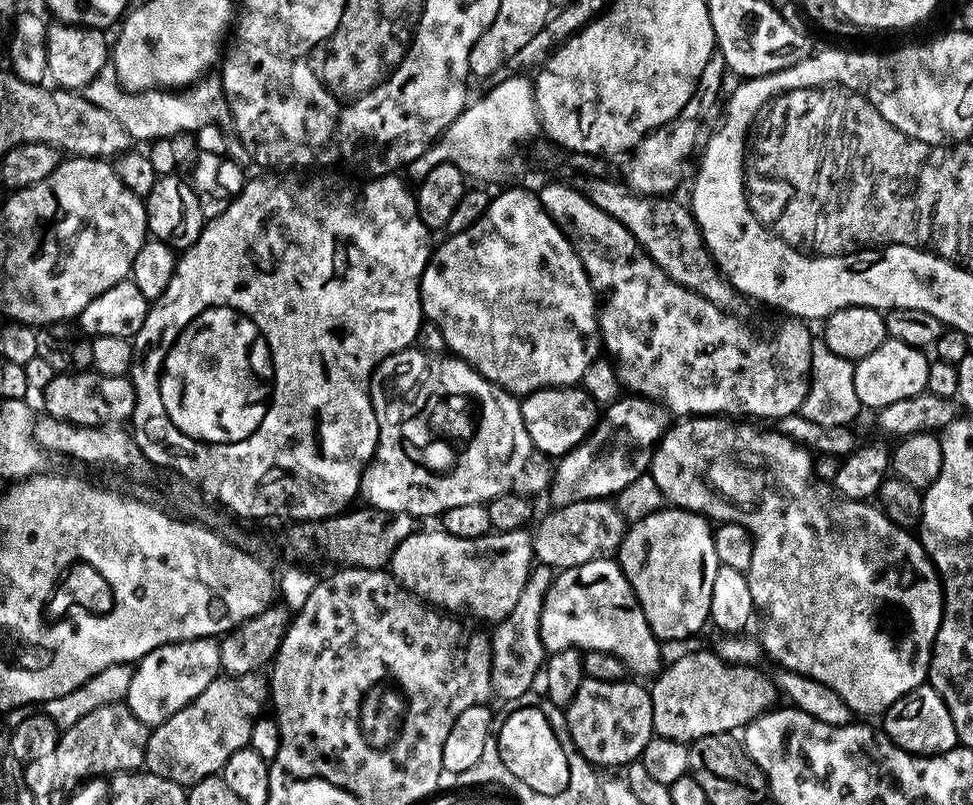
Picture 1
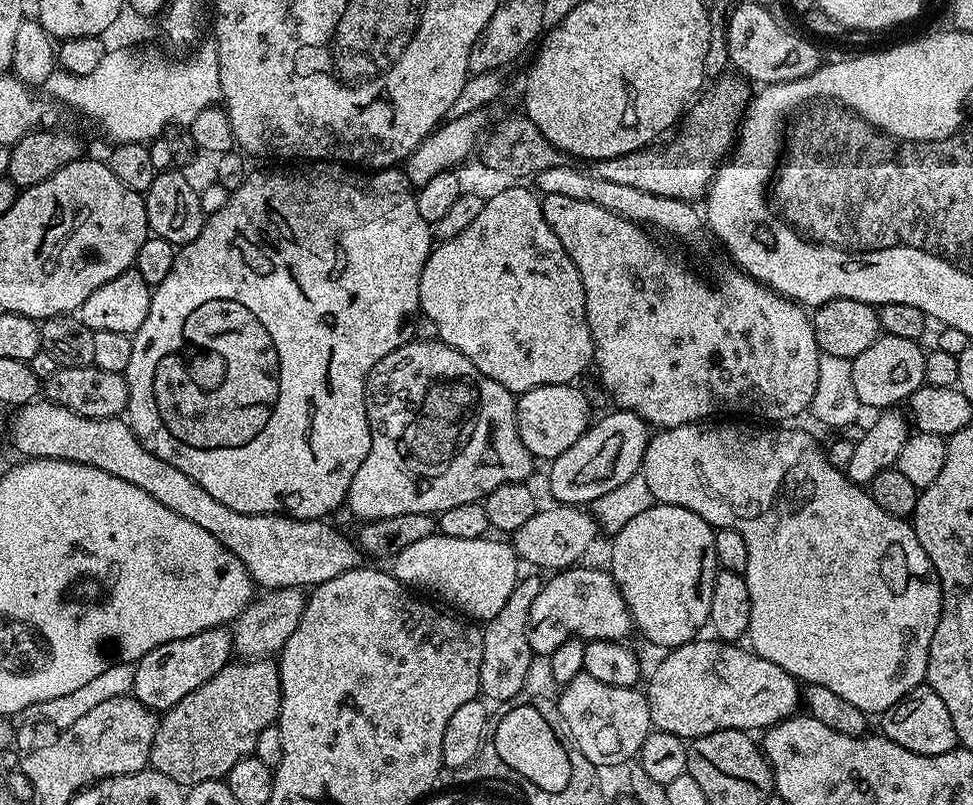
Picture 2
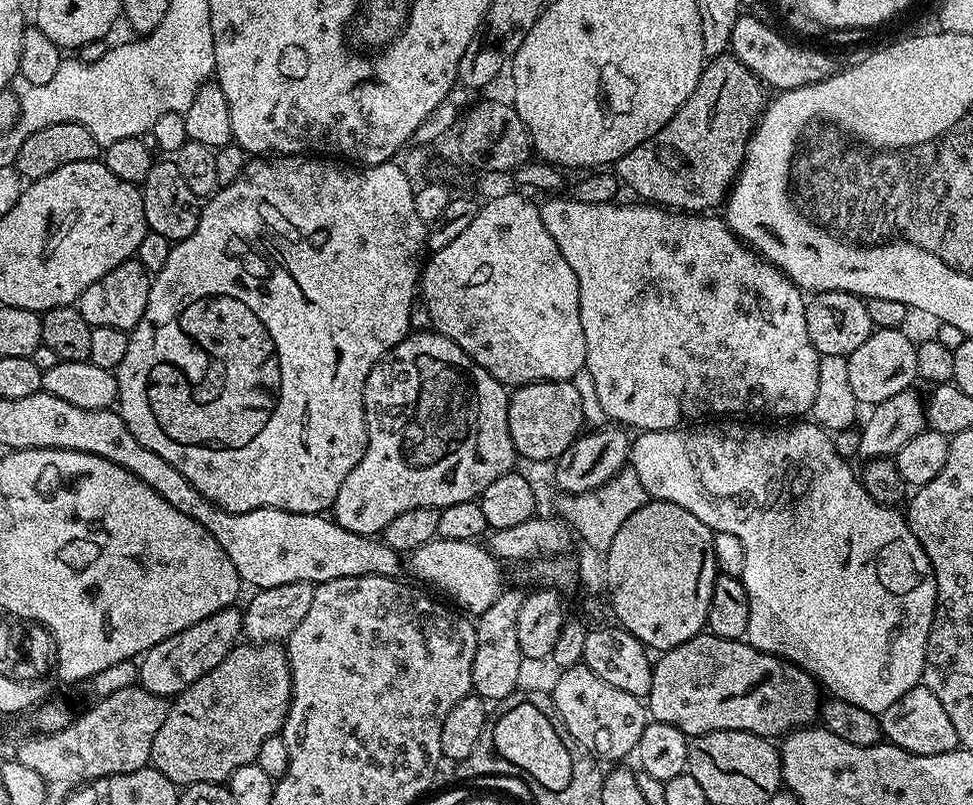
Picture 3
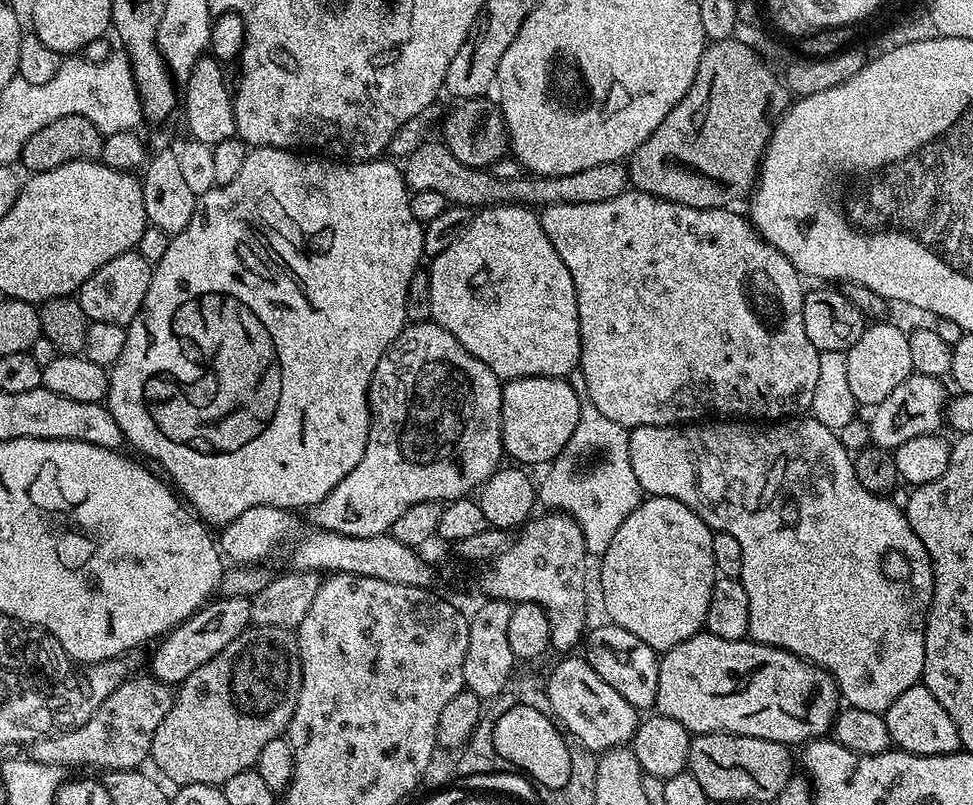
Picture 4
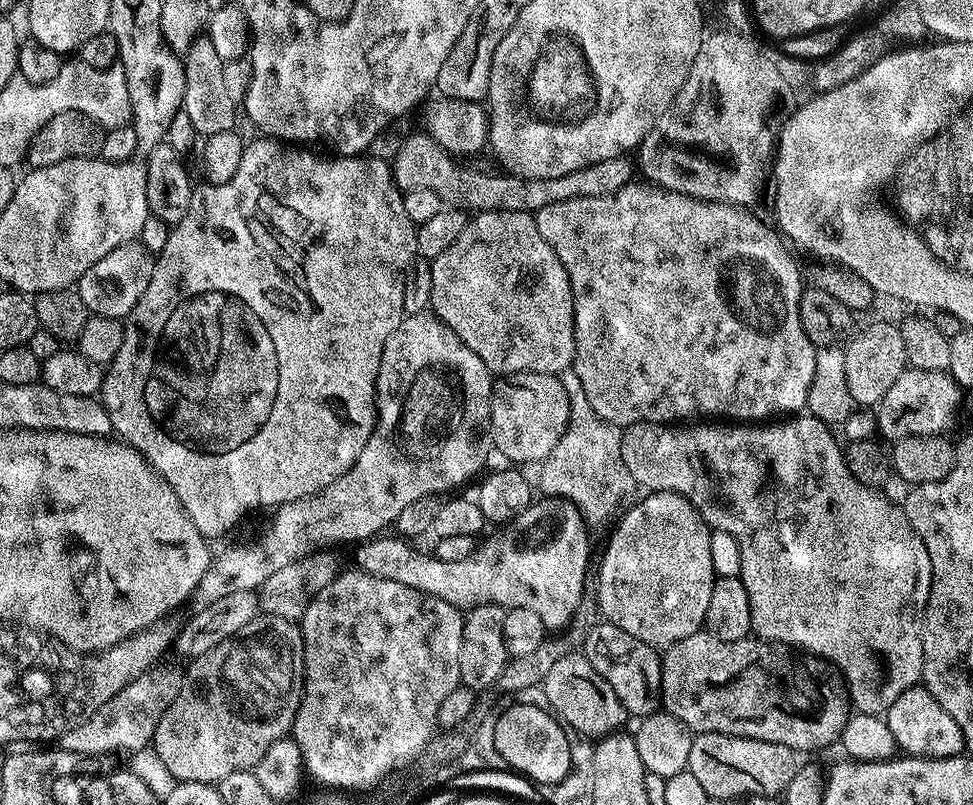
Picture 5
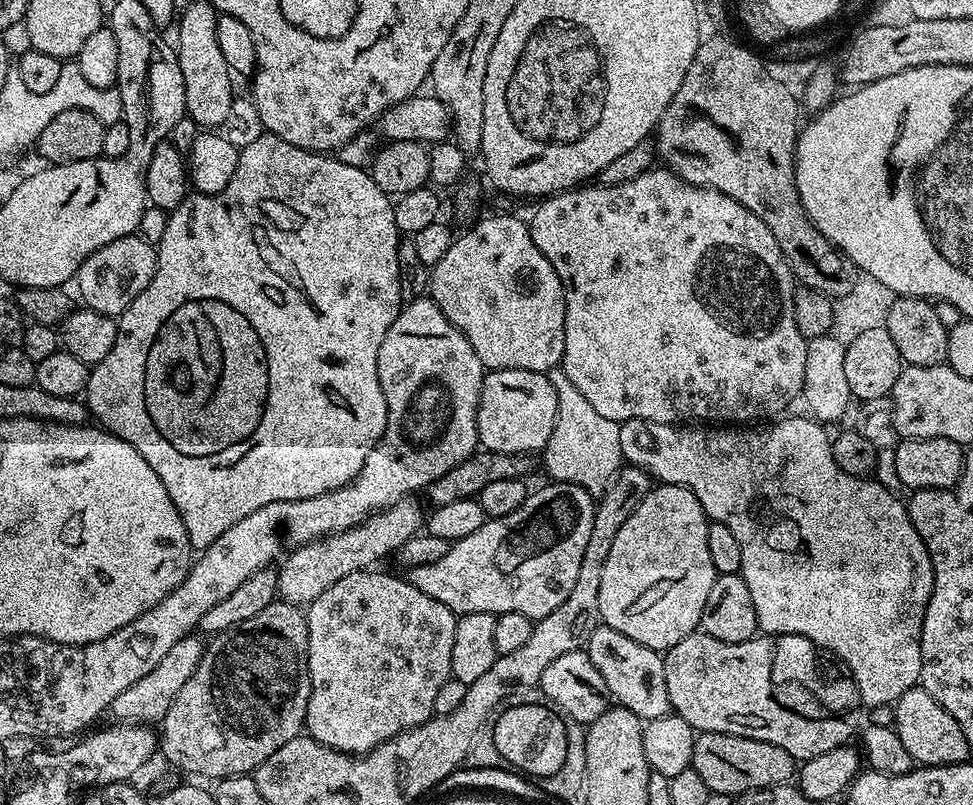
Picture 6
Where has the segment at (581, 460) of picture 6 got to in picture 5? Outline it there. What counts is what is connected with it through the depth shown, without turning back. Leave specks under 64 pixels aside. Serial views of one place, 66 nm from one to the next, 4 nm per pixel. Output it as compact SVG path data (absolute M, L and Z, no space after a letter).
M571 368L562 370L558 373L558 375L560 381L562 382L563 388L566 389L566 398L569 399L568 425L562 434L562 438L558 438L558 446L554 446L552 453L539 465L538 471L540 471L540 484L538 480L538 488L539 491L541 488L541 493L543 493L544 496L562 496L566 497L570 501L574 501L577 505L579 505L580 512L583 513L585 521L587 521L589 525L595 526L595 524L602 523L603 520L606 519L607 516L619 506L620 502L624 498L624 495L628 492L628 484L631 485L633 483L632 476L628 473L626 466L622 462L622 442L620 441L621 429L617 427L617 425L603 420L603 418L601 418L601 416L599 416L599 414L594 410L594 406L590 406L590 401L587 400L585 392L582 391L582 382L578 382L578 374L574 374Z

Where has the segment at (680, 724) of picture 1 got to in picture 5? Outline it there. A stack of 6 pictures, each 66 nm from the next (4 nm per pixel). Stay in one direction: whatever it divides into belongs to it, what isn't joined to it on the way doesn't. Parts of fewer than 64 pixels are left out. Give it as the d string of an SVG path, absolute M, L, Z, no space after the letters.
M703 630L674 642L660 662L660 698L663 711L674 714L693 733L721 732L731 736L749 736L755 740L790 746L797 754L816 752L839 741L846 722L854 714L848 698L848 686L840 669L820 656L793 650L786 644L774 644L759 638L722 642Z

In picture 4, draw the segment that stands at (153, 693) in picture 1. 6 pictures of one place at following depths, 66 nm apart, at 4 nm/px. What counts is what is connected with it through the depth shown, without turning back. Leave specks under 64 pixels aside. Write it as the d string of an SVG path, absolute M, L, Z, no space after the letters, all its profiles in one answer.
M224 596L199 608L188 620L182 621L159 641L160 649L152 656L151 675L164 684L179 686L183 684L198 666L204 666L214 658L214 654L222 654L234 638L238 638L252 624L252 601L247 596Z

